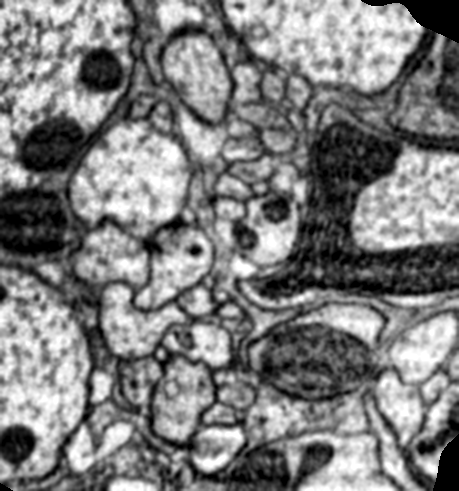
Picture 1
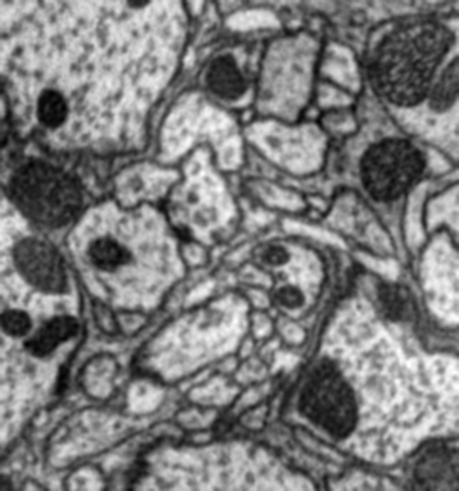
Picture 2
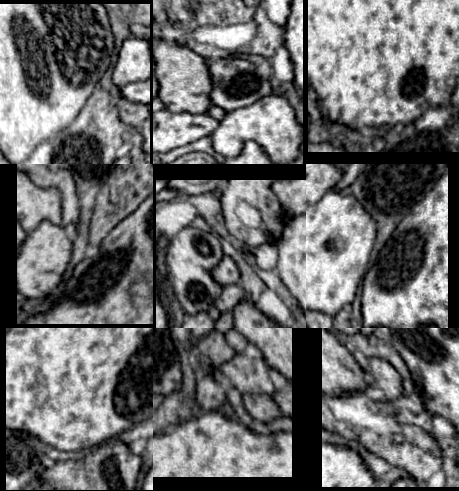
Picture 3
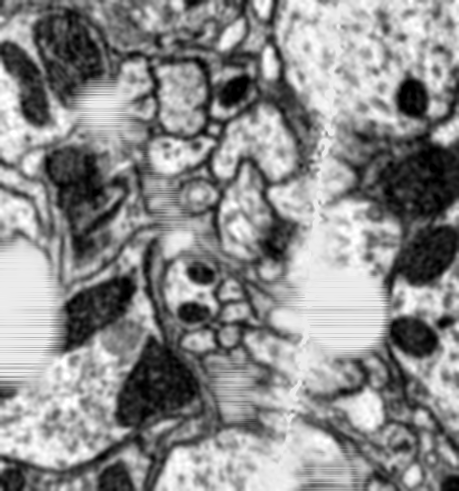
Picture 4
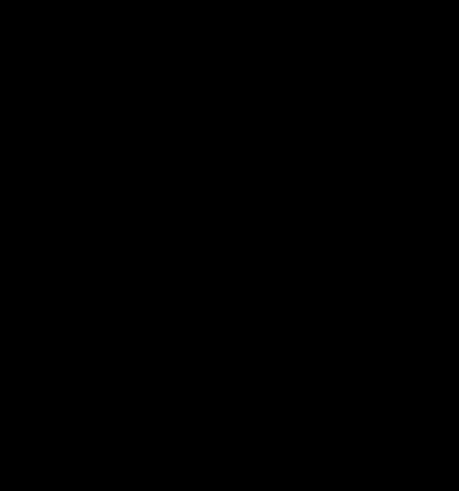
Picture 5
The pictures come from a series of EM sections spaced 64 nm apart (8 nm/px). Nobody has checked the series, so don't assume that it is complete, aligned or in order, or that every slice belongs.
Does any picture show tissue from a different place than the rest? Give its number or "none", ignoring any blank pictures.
none

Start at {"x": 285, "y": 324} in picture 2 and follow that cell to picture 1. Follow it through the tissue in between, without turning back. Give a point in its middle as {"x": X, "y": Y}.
{"x": 281, "y": 180}

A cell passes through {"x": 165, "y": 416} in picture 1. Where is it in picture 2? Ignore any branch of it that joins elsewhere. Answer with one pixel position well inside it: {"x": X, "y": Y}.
{"x": 283, "y": 85}

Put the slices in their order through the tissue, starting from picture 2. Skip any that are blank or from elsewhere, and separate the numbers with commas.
2, 3, 4, 1

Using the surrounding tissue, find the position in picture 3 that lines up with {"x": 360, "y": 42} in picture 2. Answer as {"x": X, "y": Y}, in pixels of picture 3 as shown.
{"x": 114, "y": 31}

